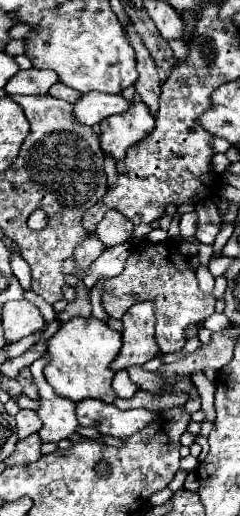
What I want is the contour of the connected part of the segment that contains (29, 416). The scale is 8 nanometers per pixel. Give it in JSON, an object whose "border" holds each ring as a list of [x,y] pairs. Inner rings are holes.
{"border":[[[20,410],[16,414],[16,424],[18,424],[18,436],[26,438],[42,428],[42,422],[34,410]]]}

